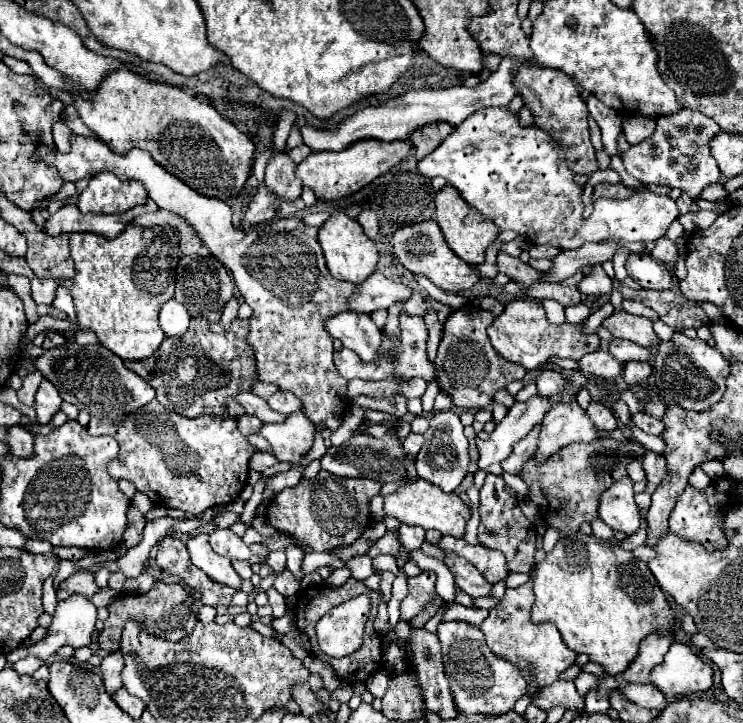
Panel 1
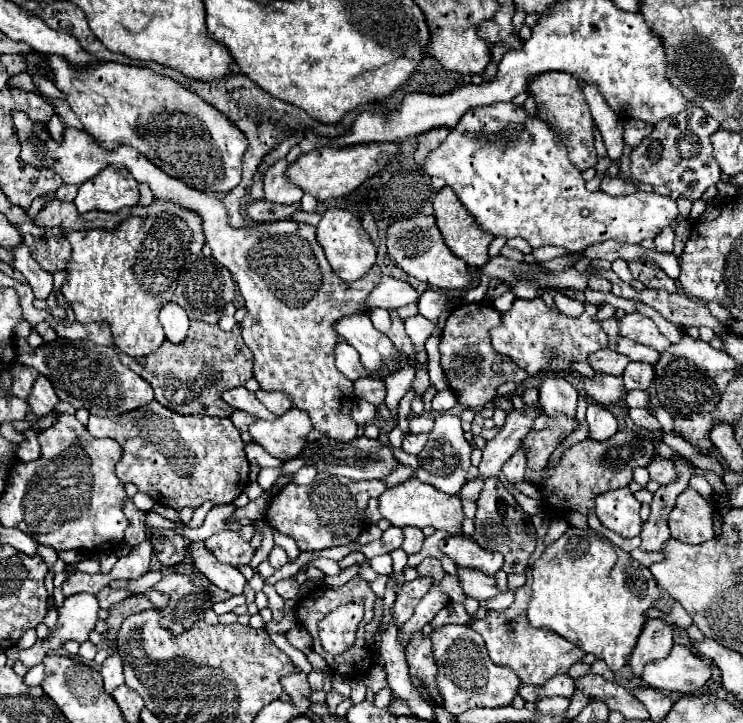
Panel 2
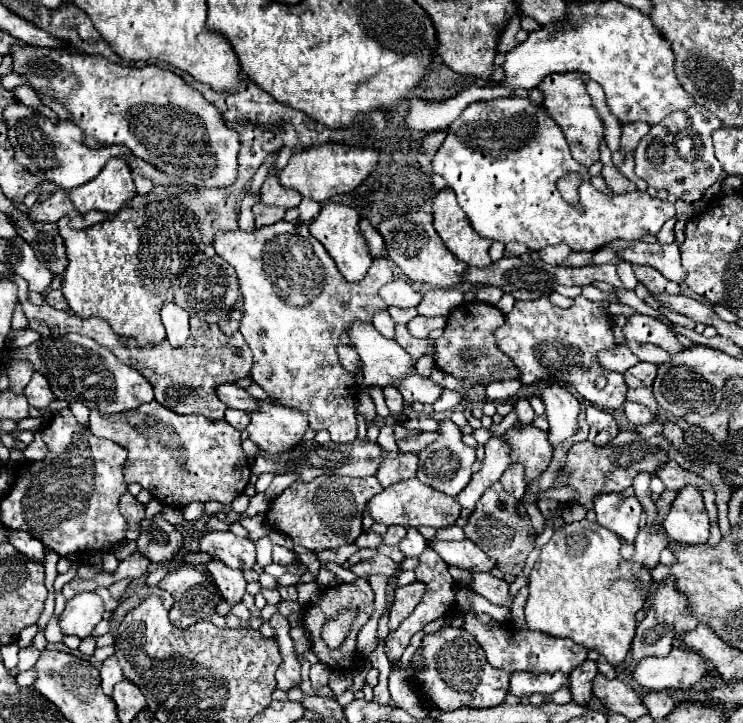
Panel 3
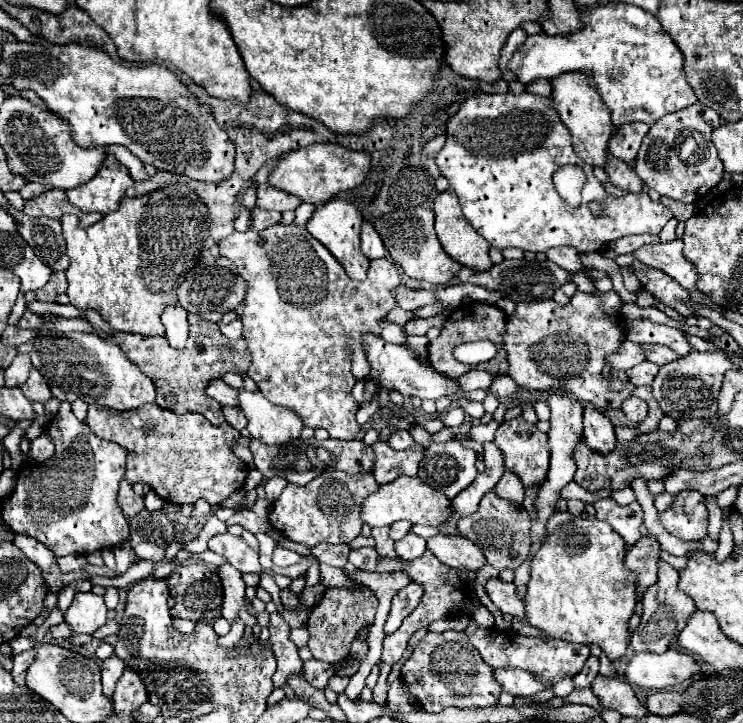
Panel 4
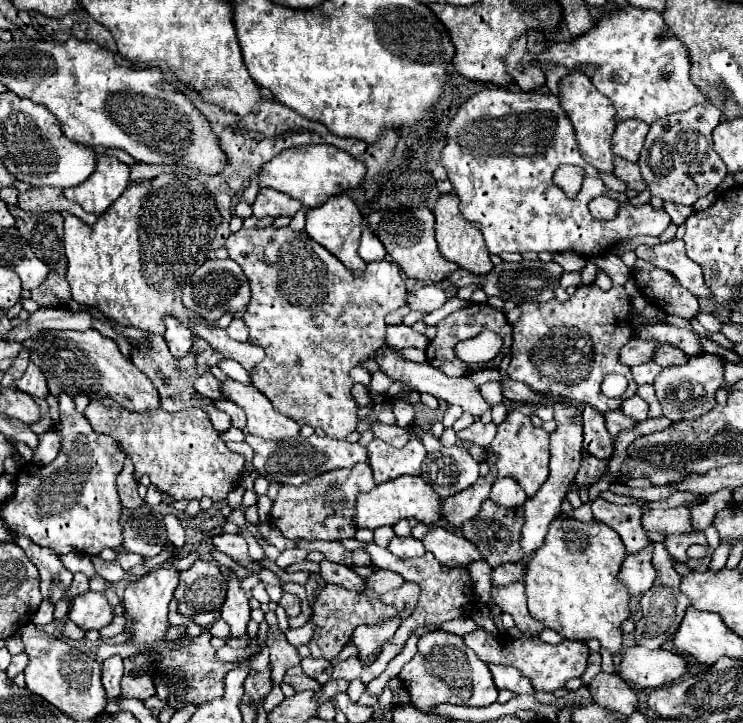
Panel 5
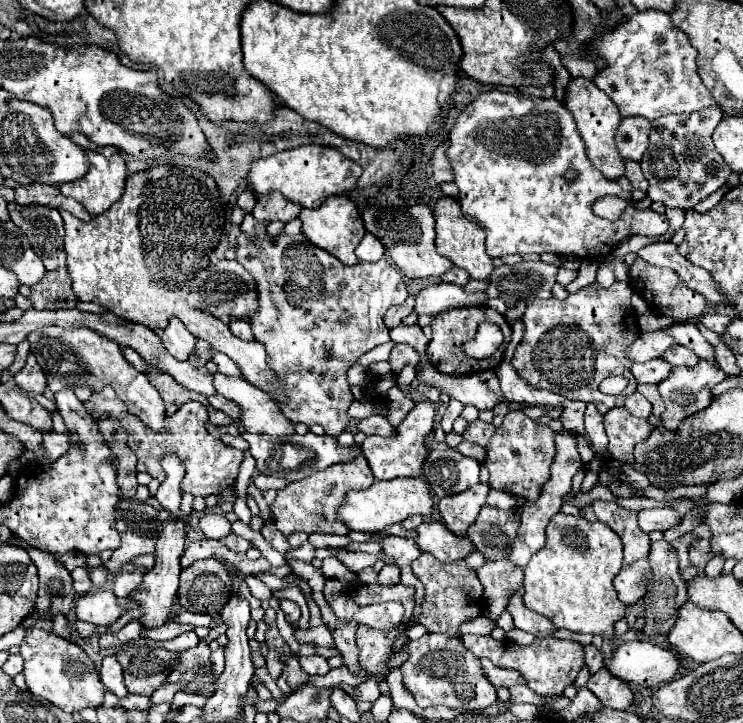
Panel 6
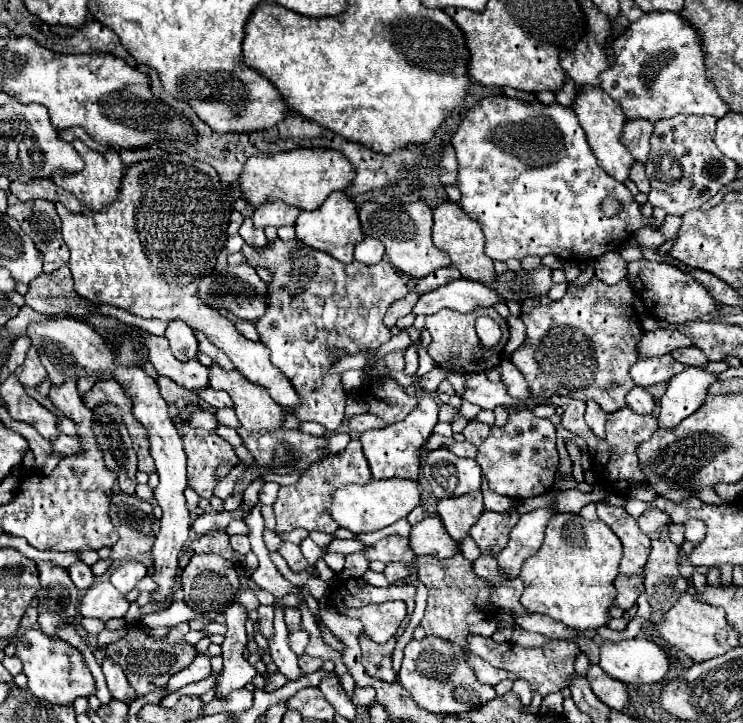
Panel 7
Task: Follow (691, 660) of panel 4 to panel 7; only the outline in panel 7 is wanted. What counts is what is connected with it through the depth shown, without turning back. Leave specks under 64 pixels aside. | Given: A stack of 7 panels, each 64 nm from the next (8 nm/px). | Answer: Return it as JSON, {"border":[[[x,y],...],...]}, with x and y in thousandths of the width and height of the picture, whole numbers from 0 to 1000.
{"border":[[[851,882],[832,891],[813,888],[808,896],[808,921],[840,946],[880,946],[896,938],[902,907],[875,885]]]}

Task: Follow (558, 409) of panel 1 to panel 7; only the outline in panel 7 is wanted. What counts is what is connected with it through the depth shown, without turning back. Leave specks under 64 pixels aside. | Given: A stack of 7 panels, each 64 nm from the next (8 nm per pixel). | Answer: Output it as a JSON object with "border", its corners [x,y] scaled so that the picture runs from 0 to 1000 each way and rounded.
{"border":[[[713,567],[686,570],[684,584],[676,592],[665,589],[659,603],[646,614],[641,639],[657,661],[659,678],[697,692],[727,686],[743,675],[751,647],[746,586],[732,578],[721,578]]]}

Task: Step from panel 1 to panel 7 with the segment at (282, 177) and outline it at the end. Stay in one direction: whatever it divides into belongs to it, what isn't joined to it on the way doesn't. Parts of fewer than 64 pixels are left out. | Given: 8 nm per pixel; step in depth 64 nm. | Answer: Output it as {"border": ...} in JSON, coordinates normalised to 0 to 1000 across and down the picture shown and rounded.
{"border":[[[361,279],[350,288],[342,290],[339,296],[339,304],[342,304],[342,313],[345,315],[358,315],[358,313],[388,313],[388,310],[396,310],[398,302],[401,302],[404,290],[398,285],[388,285],[382,279]]]}

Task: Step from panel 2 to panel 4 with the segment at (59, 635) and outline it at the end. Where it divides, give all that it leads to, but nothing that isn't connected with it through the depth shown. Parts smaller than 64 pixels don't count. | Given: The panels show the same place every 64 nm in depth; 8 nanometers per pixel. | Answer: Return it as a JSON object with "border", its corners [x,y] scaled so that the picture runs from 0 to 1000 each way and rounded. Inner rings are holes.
{"border":[[[116,819],[102,822],[94,841],[86,846],[86,860],[102,877],[124,877],[137,863],[143,863],[145,841],[140,835],[140,824]],[[40,896],[40,899],[32,899],[32,902],[22,905],[22,907],[19,907],[19,924],[16,924],[16,935],[24,935],[24,932],[35,929],[35,927],[38,927],[38,921],[43,918],[46,907],[48,907],[48,899],[46,899],[46,896]]]}

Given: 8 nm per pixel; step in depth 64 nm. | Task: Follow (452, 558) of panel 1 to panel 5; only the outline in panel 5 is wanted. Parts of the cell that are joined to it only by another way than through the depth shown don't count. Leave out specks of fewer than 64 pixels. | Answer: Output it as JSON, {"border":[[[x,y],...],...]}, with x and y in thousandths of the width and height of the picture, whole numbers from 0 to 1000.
{"border":[[[692,805],[678,813],[662,813],[662,830],[668,838],[673,838],[676,846],[689,849],[694,866],[703,874],[713,874],[716,880],[721,880],[727,871],[732,871],[732,866],[713,852],[708,841],[708,822],[700,819],[700,813],[705,813],[703,805]]]}

